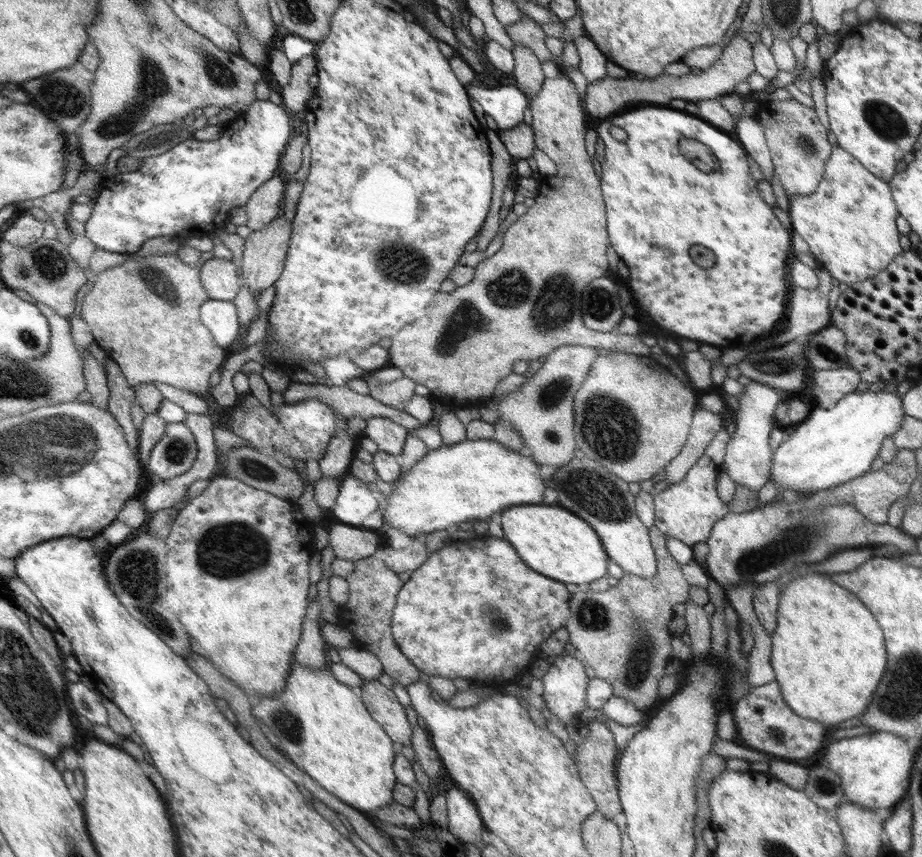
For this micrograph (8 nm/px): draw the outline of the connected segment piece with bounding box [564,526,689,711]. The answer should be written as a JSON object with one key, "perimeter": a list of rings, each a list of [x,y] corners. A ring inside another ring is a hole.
{"perimeter":[[[653,526],[649,528],[649,538],[650,545],[654,546],[654,557],[657,559],[657,572],[655,573],[655,576],[651,578],[639,578],[632,574],[624,573],[624,575],[617,581],[617,584],[607,587],[607,590],[604,590],[605,592],[580,592],[578,590],[577,593],[572,594],[571,596],[571,616],[567,618],[566,624],[564,625],[568,634],[568,642],[575,647],[577,656],[583,658],[584,664],[593,669],[594,676],[611,685],[613,697],[628,700],[635,708],[637,708],[637,710],[640,711],[649,708],[649,706],[653,706],[653,704],[657,702],[655,676],[657,676],[657,684],[659,684],[659,680],[661,680],[661,676],[663,676],[663,666],[667,664],[667,658],[669,658],[669,654],[671,654],[671,634],[669,634],[669,630],[667,630],[667,626],[669,626],[669,622],[671,622],[673,618],[673,610],[671,610],[671,608],[673,608],[673,604],[685,603],[685,598],[687,598],[687,588],[689,588],[689,586],[687,586],[687,581],[682,574],[681,565],[673,560],[673,557],[664,547],[665,536],[662,532],[659,531],[657,527]]]}

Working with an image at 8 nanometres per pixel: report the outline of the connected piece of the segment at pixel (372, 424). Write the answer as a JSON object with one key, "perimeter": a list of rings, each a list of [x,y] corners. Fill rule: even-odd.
{"perimeter":[[[375,417],[363,420],[361,434],[365,438],[373,440],[377,445],[377,450],[392,454],[393,457],[398,458],[408,431],[389,419]]]}

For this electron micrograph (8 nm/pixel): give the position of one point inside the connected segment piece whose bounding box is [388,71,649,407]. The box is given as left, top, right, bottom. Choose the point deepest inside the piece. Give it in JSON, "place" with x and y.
{"place":[524,301]}

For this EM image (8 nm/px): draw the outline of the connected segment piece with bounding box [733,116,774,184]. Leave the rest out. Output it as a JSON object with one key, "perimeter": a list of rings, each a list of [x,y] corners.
{"perimeter":[[[740,116],[735,120],[733,133],[739,139],[739,144],[748,155],[759,165],[763,179],[770,184],[770,176],[774,172],[764,132],[754,116]]]}

